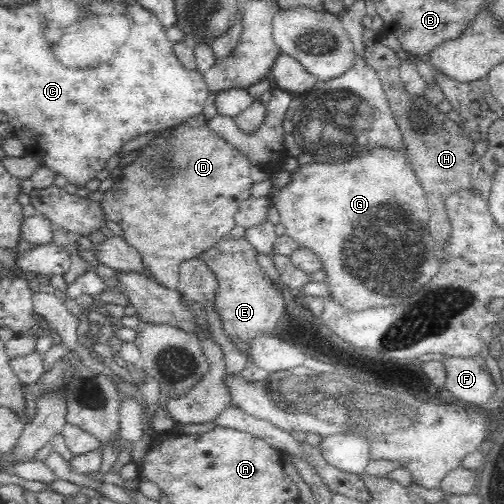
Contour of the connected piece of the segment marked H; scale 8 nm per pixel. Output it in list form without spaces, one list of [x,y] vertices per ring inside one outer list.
[[[368,29],[362,30],[362,41],[366,63],[376,71],[381,80],[395,121],[402,131],[403,152],[425,193],[431,212],[429,233],[434,237],[435,246],[440,251],[448,242],[452,230],[445,206],[447,199],[453,193],[459,192],[458,190],[466,188],[488,201],[492,179],[482,170],[478,155],[474,151],[474,143],[464,135],[462,127],[448,118],[446,113],[438,110],[438,104],[445,99],[444,91],[440,92],[440,87],[436,88],[436,84],[432,83],[432,88],[428,88],[428,92],[424,91],[422,96],[410,95],[399,75],[402,54],[379,43],[378,36]]]

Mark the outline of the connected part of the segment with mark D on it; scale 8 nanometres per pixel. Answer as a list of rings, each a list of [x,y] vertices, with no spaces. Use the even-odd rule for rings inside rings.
[[[202,112],[192,116],[184,122],[165,131],[159,131],[159,135],[154,137],[147,145],[140,148],[140,154],[130,164],[123,168],[122,174],[113,182],[110,189],[104,192],[104,198],[101,206],[105,212],[105,218],[108,221],[117,222],[124,232],[123,238],[133,246],[141,256],[144,266],[149,270],[151,278],[153,278],[160,286],[177,290],[178,280],[180,276],[180,264],[188,258],[198,257],[202,252],[214,246],[224,236],[229,235],[230,230],[235,226],[235,214],[240,204],[251,196],[250,188],[252,188],[252,179],[250,179],[250,170],[253,168],[248,157],[236,149],[227,140],[224,140],[217,132],[211,130],[208,126],[209,120],[202,115]]]

